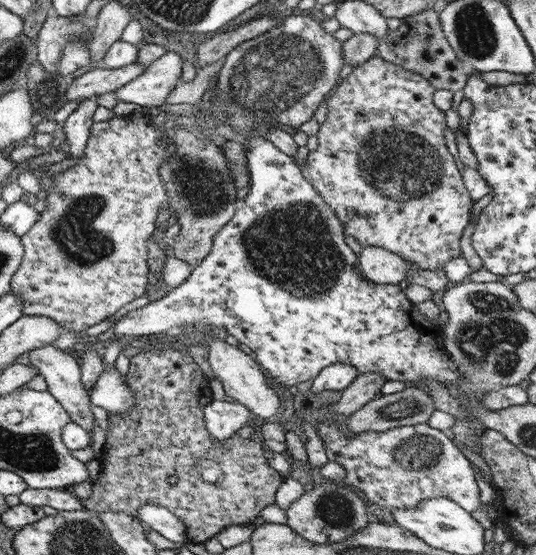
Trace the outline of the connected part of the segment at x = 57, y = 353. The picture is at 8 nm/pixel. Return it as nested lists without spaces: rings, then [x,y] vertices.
[[[46,345],[42,348],[34,348],[26,352],[32,366],[38,367],[39,374],[42,374],[48,386],[48,392],[62,404],[62,408],[68,412],[72,422],[79,424],[86,431],[94,431],[96,428],[96,418],[92,413],[92,403],[90,403],[89,392],[84,387],[81,377],[79,358],[76,354],[66,354],[66,352],[52,346]]]

